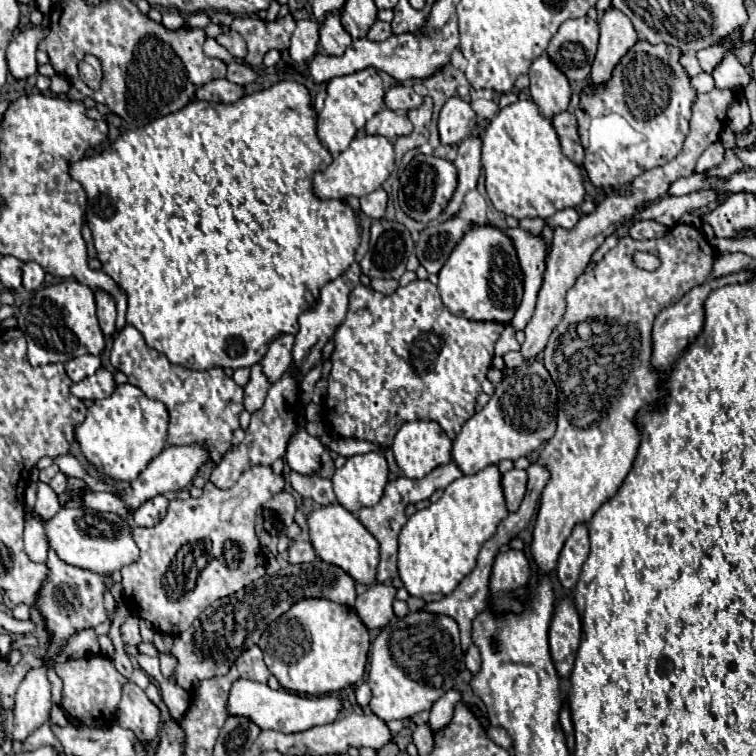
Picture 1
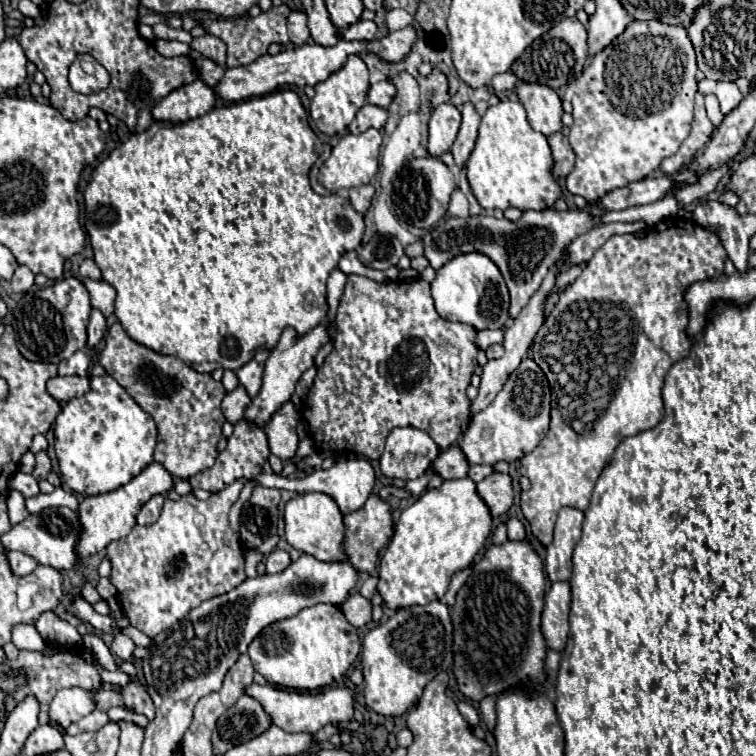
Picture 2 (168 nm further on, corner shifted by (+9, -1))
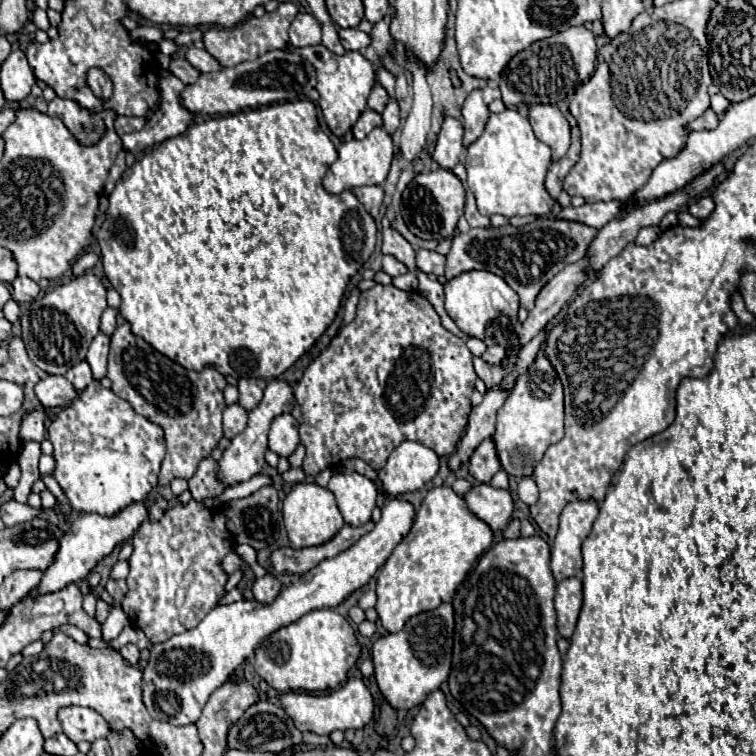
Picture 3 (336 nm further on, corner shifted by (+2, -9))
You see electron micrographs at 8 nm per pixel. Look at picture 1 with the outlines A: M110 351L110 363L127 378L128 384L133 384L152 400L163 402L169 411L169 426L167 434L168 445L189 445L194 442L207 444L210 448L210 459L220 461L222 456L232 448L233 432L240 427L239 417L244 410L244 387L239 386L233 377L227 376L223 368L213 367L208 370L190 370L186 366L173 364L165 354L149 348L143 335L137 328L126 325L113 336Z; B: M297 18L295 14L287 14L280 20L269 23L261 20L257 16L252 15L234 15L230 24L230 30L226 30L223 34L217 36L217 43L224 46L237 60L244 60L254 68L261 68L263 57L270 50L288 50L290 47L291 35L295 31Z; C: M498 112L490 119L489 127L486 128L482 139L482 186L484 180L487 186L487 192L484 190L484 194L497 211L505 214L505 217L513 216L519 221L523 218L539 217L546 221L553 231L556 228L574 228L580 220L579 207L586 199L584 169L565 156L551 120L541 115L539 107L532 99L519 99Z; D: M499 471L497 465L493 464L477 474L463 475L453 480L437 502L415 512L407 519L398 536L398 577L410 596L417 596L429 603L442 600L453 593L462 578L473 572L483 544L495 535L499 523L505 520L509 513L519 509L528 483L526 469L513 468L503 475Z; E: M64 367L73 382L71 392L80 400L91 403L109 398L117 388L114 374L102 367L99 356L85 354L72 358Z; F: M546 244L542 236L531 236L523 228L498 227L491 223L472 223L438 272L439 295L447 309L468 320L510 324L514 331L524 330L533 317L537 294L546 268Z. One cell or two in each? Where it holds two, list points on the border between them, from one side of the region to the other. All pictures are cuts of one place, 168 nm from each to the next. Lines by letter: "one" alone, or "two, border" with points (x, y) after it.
A: one
B: two, border (230, 29), (234, 29), (245, 42), (247, 53), (244, 59)
C: two, border (578, 210), (572, 207), (565, 207), (554, 213), (546, 221)
D: two, border (502, 475), (500, 485), (504, 493), (504, 502), (509, 512)
E: two, border (102, 367), (95, 373), (73, 383)
F: two, border (503, 228), (516, 249), (523, 272), (523, 293), (510, 323)

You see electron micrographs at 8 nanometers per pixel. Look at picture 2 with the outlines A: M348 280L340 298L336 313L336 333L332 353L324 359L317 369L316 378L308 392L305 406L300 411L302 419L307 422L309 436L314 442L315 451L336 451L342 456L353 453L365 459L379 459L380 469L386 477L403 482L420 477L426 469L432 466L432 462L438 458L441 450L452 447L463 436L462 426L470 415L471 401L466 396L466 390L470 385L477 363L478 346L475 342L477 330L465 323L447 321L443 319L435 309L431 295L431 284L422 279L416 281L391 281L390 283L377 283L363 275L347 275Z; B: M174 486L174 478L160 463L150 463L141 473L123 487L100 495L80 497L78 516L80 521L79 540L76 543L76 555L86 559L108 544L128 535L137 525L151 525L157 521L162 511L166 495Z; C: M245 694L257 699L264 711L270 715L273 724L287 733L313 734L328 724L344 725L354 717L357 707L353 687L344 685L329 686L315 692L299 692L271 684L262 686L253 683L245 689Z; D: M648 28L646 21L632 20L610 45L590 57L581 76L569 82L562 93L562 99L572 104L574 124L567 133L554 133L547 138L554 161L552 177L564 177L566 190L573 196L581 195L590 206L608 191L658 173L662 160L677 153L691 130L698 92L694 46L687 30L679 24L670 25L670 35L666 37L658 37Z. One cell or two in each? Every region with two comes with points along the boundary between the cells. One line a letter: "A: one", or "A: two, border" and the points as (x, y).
A: two, border (440, 450), (420, 428), (399, 426), (394, 428), (385, 438), (384, 447), (379, 458)
B: two, border (165, 495), (160, 493), (154, 494), (139, 509), (135, 516), (137, 523)
C: one
D: two, border (567, 133), (566, 137), (573, 151), (574, 163), (572, 170), (564, 177)

